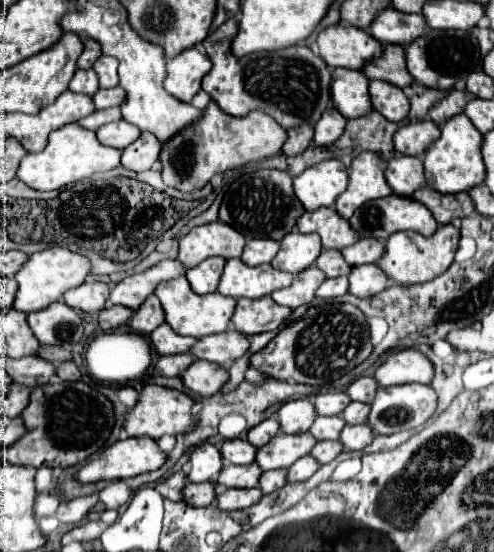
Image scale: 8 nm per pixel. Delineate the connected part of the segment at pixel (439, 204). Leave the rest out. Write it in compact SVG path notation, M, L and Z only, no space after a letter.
M419 188L413 194L415 200L425 204L439 224L449 224L453 218L465 218L475 210L475 204L467 192L441 194L433 188Z

